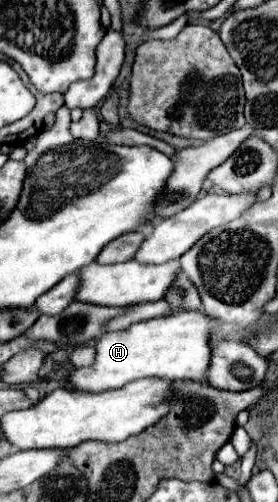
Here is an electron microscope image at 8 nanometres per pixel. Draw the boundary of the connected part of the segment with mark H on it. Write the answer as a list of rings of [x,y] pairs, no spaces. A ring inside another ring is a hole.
[[[175,312],[171,316],[161,318],[149,318],[137,324],[131,324],[127,330],[121,332],[105,332],[95,342],[95,360],[89,366],[83,368],[69,368],[67,380],[75,390],[81,392],[103,392],[107,388],[121,388],[123,384],[147,378],[147,376],[159,376],[163,380],[201,380],[205,382],[205,370],[209,366],[209,330],[211,330],[211,318],[199,314],[199,312]]]

